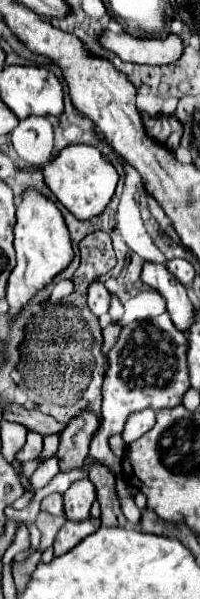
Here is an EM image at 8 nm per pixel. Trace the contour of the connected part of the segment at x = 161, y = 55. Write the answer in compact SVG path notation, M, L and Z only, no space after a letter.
M103 30L99 34L99 44L105 50L117 54L123 62L133 64L171 64L177 62L183 54L181 36L169 34L167 38L135 38L131 34L115 34Z

